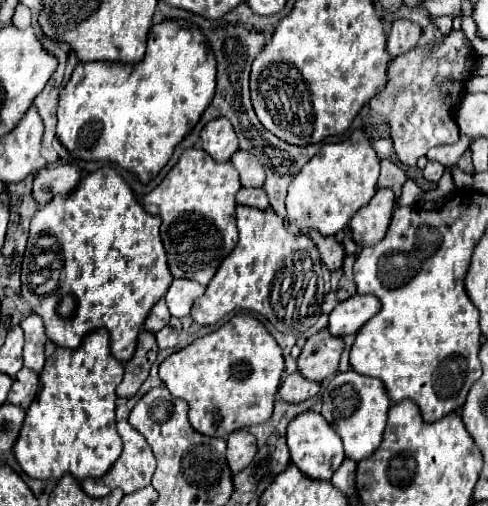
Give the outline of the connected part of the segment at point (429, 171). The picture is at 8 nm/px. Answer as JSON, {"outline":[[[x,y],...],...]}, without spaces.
{"outline":[[[428,161],[428,165],[424,167],[424,179],[426,181],[432,181],[432,183],[438,183],[440,177],[444,173],[444,167],[440,163],[434,163],[434,161]]]}

